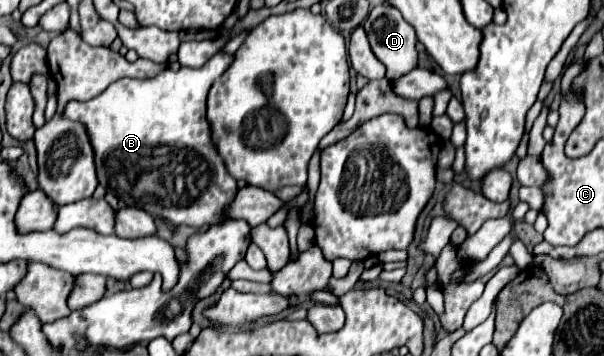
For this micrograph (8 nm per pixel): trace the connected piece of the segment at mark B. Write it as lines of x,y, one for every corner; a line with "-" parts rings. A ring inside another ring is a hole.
220,51
198,69
180,67
178,71
164,69
164,73
148,79
118,79
90,101
70,101
66,105
66,117
86,125
96,153
100,185
106,191
112,187
116,197
120,197
126,205
140,207
152,217
166,217
174,225
200,229
224,221
224,207
236,197
238,187
236,179
228,173
224,159
216,153
206,117
206,97
208,89
228,69
230,61
234,61
234,55

